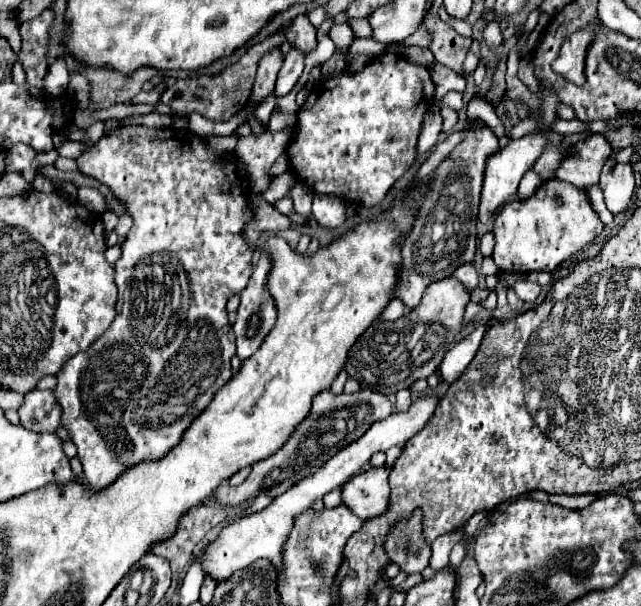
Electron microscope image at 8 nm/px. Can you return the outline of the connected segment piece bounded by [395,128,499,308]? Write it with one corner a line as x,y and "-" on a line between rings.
491,128
469,132
465,140
439,164
435,170
433,192
423,202
421,214
403,242
403,262
399,270
399,284
395,296
403,300
407,308
415,308
423,296
423,290
453,272
473,262
475,256
475,218
479,208
479,192
483,182
483,168
487,156
499,150
499,140

